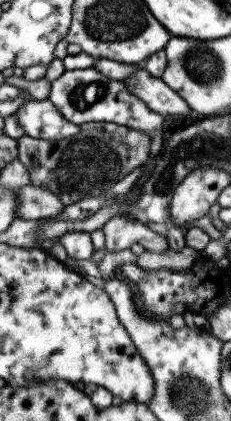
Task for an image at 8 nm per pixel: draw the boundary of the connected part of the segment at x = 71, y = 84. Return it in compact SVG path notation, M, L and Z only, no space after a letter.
M87 65L79 69L64 70L57 79L51 81L47 99L63 115L65 121L75 125L111 122L147 134L164 128L163 117L154 110L149 110L121 81L110 79Z

